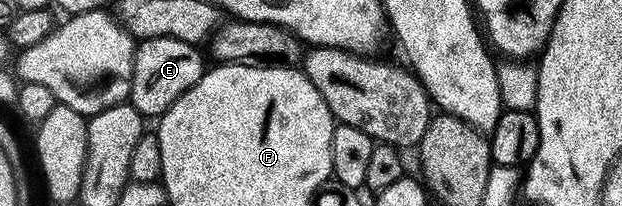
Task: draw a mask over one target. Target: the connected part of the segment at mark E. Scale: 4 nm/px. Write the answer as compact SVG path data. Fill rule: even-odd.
M147 37L139 40L134 50L129 104L134 105L143 118L161 118L172 107L172 103L180 99L180 95L184 95L201 79L204 72L201 52L203 50L199 46L171 37Z

